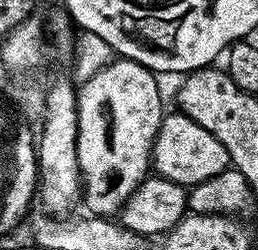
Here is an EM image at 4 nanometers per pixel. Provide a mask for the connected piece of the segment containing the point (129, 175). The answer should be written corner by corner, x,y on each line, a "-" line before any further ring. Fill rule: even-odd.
112,59
88,81
77,88
75,109
77,110
77,158
79,175
83,182
82,199
87,204
87,212
104,218
111,218
122,209
124,202
139,189
147,179
152,167
151,148
155,135
161,126
165,109
159,97
156,73
132,60

